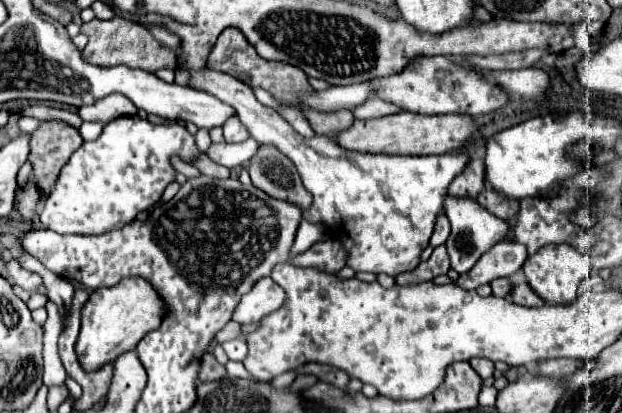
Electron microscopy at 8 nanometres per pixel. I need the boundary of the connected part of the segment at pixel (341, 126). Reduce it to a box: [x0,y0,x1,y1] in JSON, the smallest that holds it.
[308,111,354,139]

